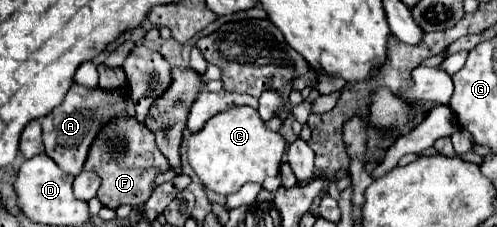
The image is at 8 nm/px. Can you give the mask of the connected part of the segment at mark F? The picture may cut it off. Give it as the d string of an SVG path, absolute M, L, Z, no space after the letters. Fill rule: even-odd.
M117 118L103 126L97 140L93 142L83 170L93 170L101 176L101 188L97 198L107 208L117 208L121 204L131 204L133 208L143 206L153 192L153 182L159 174L169 170L167 158L157 150L153 134L139 124L135 118Z

